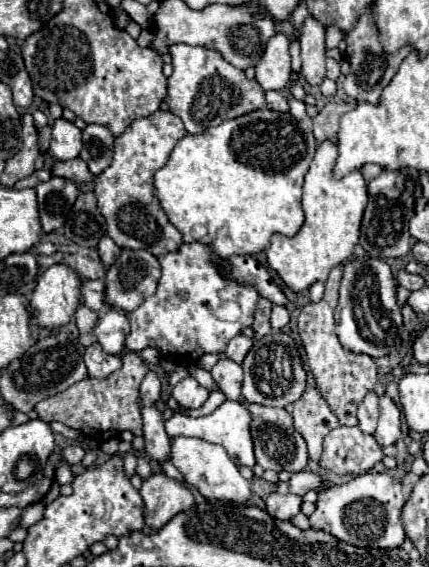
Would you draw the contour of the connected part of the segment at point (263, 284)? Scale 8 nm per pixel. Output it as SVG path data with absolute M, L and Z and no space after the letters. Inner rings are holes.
M235 256L229 258L229 262L231 266L235 266L235 278L239 278L239 282L247 282L247 286L255 286L255 290L273 304L293 310L293 304L287 300L283 290L273 282L267 268L263 268L253 256Z

